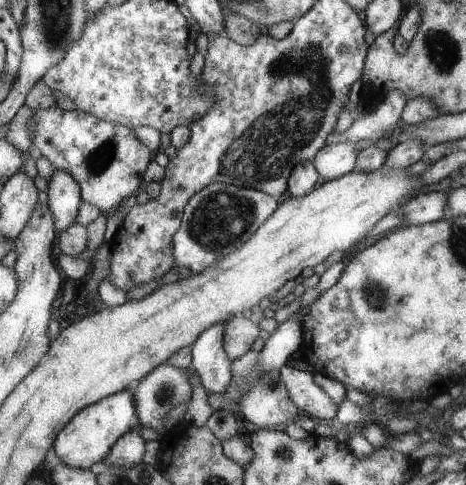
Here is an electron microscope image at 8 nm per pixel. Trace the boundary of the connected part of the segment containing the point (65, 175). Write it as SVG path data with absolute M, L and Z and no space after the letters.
M54 168L48 183L48 206L57 218L57 233L65 232L76 224L82 199L81 186L69 170Z

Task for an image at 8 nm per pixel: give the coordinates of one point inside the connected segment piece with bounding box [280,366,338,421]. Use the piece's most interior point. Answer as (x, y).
(313, 401)

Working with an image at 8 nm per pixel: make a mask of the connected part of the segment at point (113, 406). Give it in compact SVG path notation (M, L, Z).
M132 386L118 394L103 398L100 402L95 402L92 406L75 414L57 436L52 450L55 450L57 459L63 460L67 466L89 469L93 464L105 460L111 448L125 434L141 426L141 418L137 414L137 402L135 402L135 389Z

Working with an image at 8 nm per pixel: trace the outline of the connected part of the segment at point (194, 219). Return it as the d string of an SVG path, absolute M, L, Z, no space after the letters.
M213 183L204 190L192 197L185 209L184 221L176 237L173 238L173 255L175 255L176 266L167 272L161 280L159 280L158 288L171 286L175 282L181 282L184 279L185 272L191 272L190 275L205 274L205 270L209 268L217 268L217 262L221 262L223 258L227 258L229 254L239 250L241 246L245 246L265 222L276 214L279 208L277 198L268 195L256 189L236 187L227 183Z

